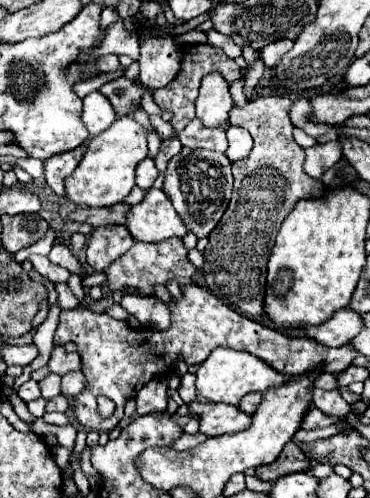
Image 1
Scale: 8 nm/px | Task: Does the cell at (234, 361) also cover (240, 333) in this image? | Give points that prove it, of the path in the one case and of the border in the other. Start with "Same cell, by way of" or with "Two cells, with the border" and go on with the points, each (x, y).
Two cells, with the border (198, 366), (208, 358), (212, 350), (223, 346), (232, 348), (232, 350), (249, 352), (273, 369)

